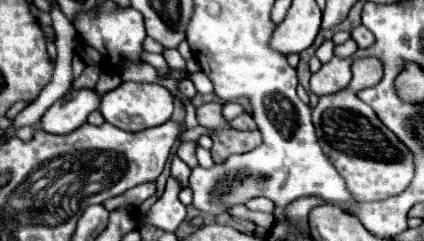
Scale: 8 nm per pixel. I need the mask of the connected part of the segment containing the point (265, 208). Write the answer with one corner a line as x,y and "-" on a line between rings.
262,196
246,200
244,206
246,206
248,210
260,210
260,212
272,212
272,210
274,210
274,202
268,200
268,198
262,198

